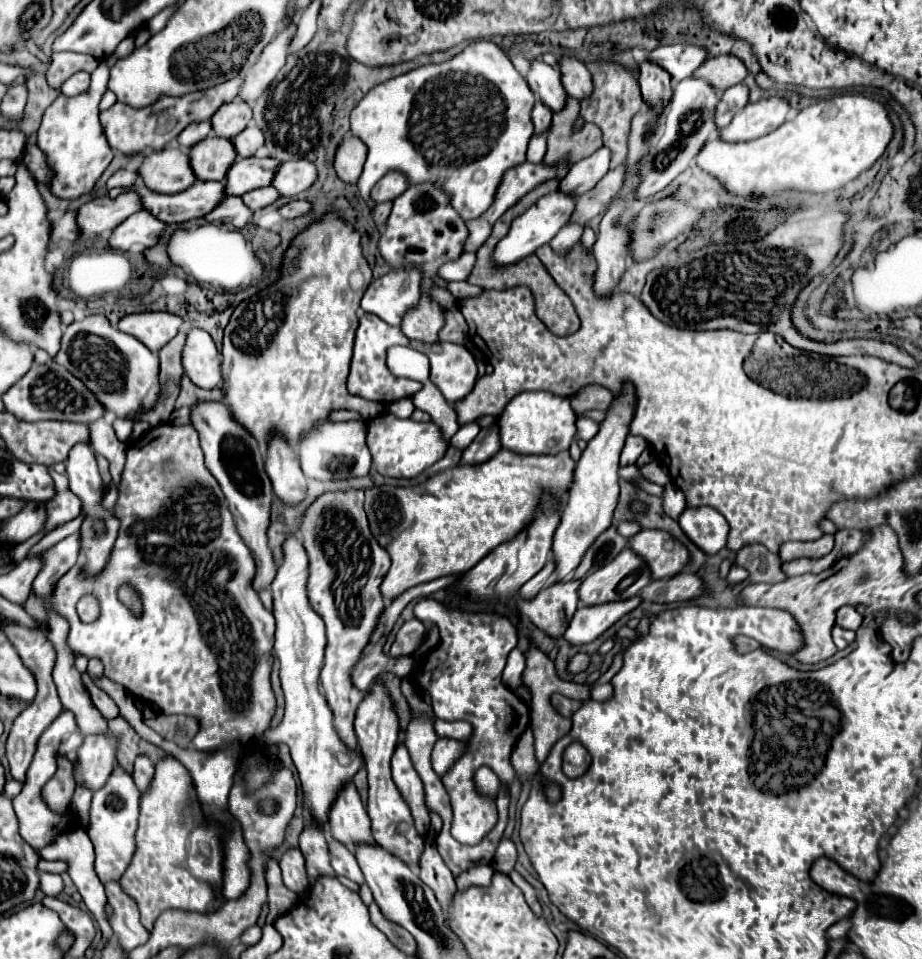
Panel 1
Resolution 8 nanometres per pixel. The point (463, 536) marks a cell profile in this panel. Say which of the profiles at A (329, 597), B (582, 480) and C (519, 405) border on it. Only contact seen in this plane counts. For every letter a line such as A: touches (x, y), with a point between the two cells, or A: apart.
A: touches (378, 544)
B: touches (572, 480)
C: touches (531, 454)

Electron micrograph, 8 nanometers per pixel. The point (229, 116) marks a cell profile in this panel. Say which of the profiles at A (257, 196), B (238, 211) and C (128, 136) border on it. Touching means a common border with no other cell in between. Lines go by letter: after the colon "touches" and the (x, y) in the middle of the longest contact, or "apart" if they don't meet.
A: apart
B: apart
C: touches (222, 104)

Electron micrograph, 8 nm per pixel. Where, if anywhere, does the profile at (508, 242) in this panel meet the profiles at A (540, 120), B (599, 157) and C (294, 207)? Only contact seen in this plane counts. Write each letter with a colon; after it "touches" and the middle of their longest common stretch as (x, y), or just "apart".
A: apart
B: touches (566, 192)
C: apart

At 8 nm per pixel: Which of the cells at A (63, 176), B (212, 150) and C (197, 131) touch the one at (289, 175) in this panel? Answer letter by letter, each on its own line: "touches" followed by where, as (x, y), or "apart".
A: apart
B: apart
C: apart

